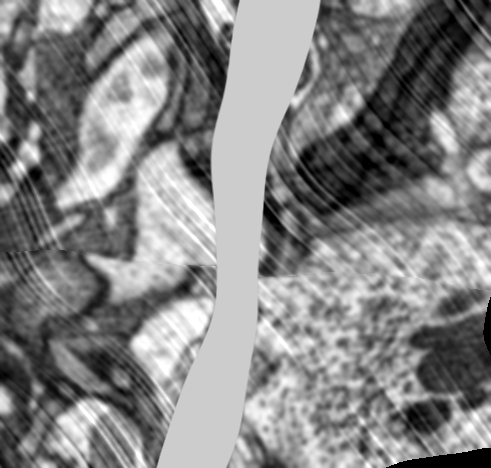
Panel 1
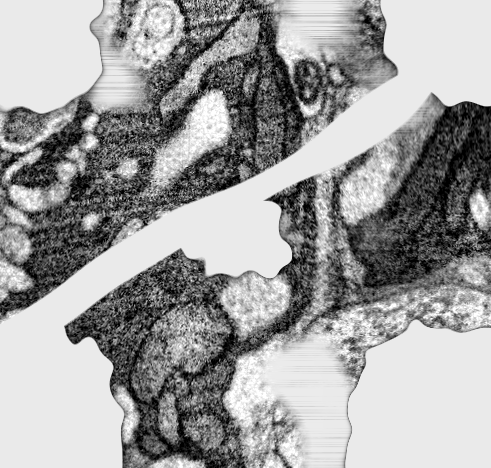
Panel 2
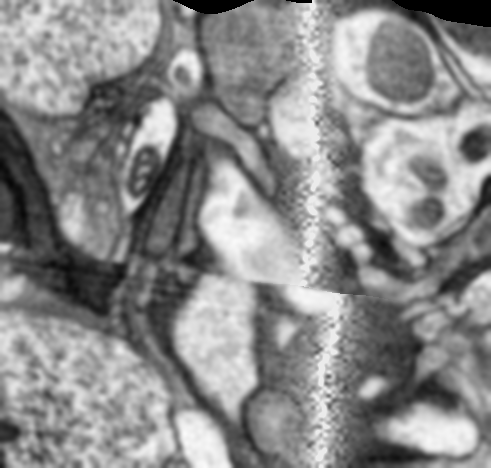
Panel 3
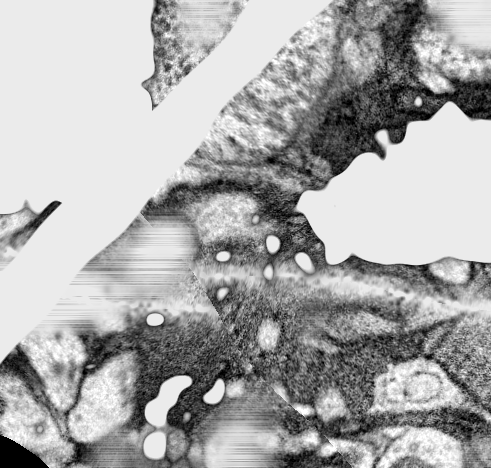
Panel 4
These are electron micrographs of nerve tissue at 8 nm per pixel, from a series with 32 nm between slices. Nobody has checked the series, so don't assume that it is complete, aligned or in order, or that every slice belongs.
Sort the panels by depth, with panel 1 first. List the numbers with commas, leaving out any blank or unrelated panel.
1, 3, 2, 4

